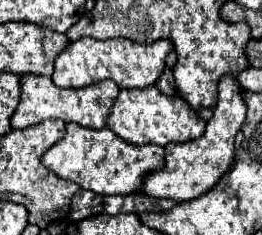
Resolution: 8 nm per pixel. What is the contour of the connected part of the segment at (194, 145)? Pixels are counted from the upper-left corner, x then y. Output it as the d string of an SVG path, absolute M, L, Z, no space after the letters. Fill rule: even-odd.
M226 74L218 82L218 102L214 106L214 116L206 124L206 132L200 138L188 140L188 142L172 142L166 150L166 166L158 172L152 172L144 180L142 192L154 198L172 198L176 202L194 200L202 194L206 194L220 176L232 166L234 162L234 138L240 132L244 120L246 120L246 102L242 98L244 88L240 82Z

